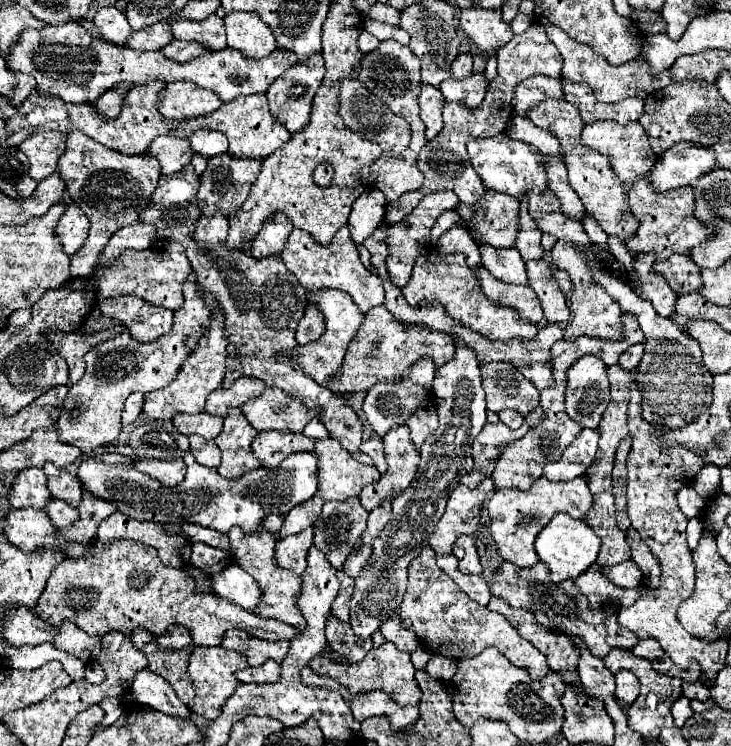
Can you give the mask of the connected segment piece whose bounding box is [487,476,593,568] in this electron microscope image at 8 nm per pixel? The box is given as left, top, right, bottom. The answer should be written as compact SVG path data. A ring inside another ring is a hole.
M541 476L539 480L533 482L533 486L525 492L521 490L495 490L491 496L487 508L489 508L489 530L493 536L493 542L497 546L497 552L501 554L503 560L513 562L515 566L533 566L539 562L539 556L533 548L533 542L537 534L549 524L549 520L557 512L567 512L569 516L583 520L593 506L593 496L587 488L585 478L573 478L569 482L553 482Z

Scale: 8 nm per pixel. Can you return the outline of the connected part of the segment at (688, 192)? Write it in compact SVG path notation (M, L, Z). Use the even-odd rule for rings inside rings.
M639 180L627 190L627 206L629 212L639 220L639 228L631 238L625 238L625 244L633 256L639 254L651 254L655 252L655 260L667 260L671 254L689 254L689 250L703 240L707 240L713 230L703 226L693 216L695 200L693 200L693 188L683 186L667 192L653 192L653 188Z

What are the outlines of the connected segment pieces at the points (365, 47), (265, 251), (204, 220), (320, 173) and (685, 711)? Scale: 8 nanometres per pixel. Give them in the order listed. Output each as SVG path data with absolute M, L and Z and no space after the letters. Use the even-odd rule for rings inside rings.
M363 30L363 32L359 34L359 38L357 38L357 46L359 46L359 50L361 50L363 54L369 54L369 52L373 52L373 50L379 46L379 40L377 40L375 36L371 36L367 30Z
M275 212L263 226L261 232L255 236L253 246L251 246L251 256L255 258L271 258L271 256L281 256L283 246L293 230L291 220L285 214Z
M215 214L215 216L201 216L197 220L197 228L193 238L197 242L225 242L227 238L227 230L229 230L229 222L227 216L223 214Z
M321 164L313 172L313 178L319 186L321 186L321 182L331 182L331 176L333 176L333 168L329 164Z
M681 696L673 706L671 706L671 714L675 718L675 726L681 728L685 724L685 720L693 714L693 710L689 708L689 700L685 696Z

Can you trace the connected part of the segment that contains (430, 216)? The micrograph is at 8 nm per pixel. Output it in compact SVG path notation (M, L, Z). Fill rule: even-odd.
M441 190L441 192L427 194L427 196L413 208L413 212L411 212L405 220L401 220L401 222L397 222L397 224L391 224L391 226L387 228L387 240L385 240L385 244L387 244L389 256L387 256L385 264L387 264L387 272L389 272L389 278L391 278L393 286L399 286L399 288L405 286L405 282L407 282L409 276L411 276L411 268L413 268L413 264L415 264L415 258L431 250L429 232L431 232L435 220L437 220L445 210L457 208L457 204L459 204L459 198L455 198L455 194L453 194L451 190Z

